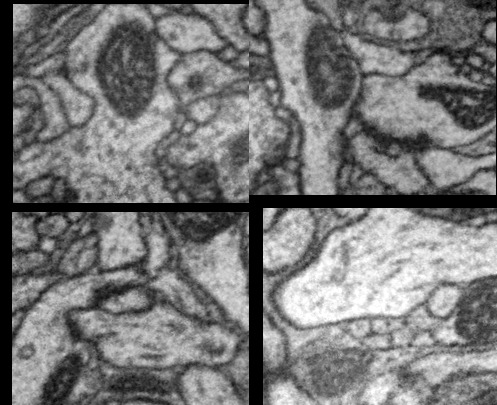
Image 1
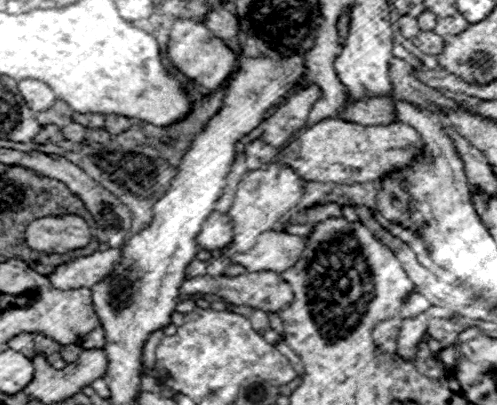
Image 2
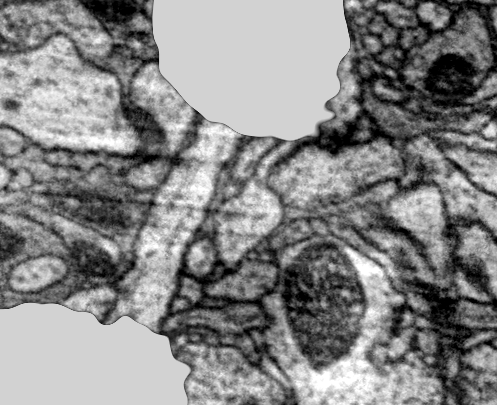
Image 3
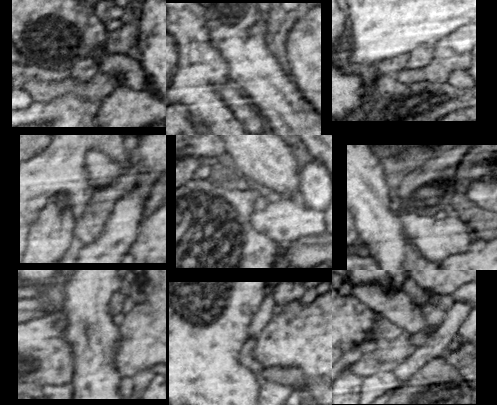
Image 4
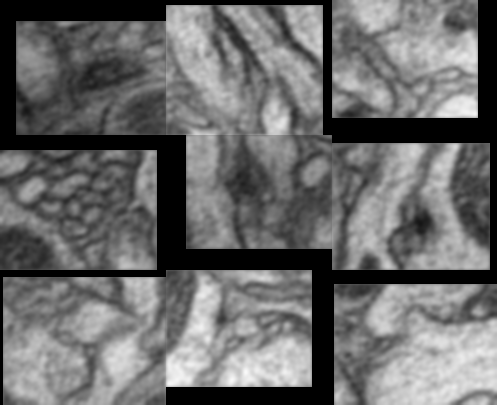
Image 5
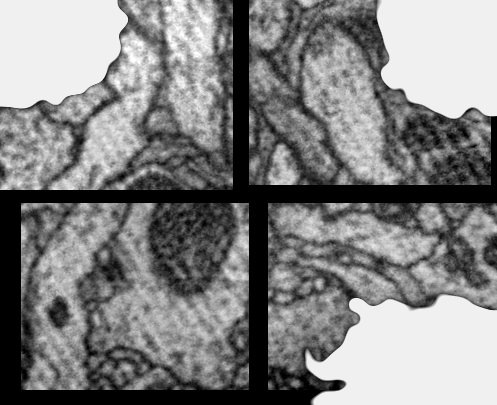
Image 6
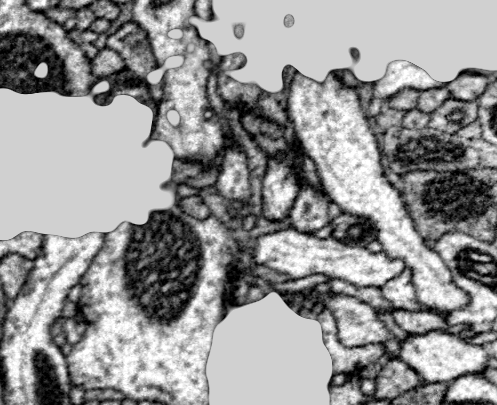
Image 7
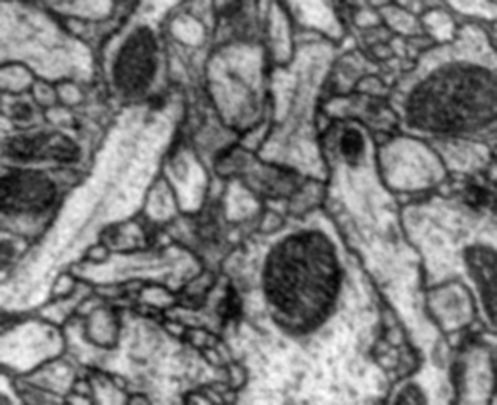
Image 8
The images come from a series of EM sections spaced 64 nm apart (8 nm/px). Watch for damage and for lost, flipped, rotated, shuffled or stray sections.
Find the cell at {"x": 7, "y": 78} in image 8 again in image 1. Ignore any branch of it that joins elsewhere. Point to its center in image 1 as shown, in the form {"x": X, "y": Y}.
{"x": 442, "y": 302}

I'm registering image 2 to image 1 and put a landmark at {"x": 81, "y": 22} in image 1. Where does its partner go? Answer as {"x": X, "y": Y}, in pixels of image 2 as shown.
{"x": 389, "y": 248}

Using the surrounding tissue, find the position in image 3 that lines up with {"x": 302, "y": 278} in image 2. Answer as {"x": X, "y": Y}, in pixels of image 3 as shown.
{"x": 288, "y": 303}

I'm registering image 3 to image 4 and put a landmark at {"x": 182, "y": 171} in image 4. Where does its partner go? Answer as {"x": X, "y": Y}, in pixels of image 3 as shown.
{"x": 333, "y": 219}

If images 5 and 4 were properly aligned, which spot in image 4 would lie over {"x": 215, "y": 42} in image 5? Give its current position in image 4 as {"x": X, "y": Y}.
{"x": 231, "y": 110}

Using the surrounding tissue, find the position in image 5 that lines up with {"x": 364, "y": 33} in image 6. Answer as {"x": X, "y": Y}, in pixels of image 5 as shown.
{"x": 356, "y": 377}

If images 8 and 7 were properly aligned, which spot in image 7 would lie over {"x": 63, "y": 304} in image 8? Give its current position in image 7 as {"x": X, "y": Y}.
{"x": 399, "y": 304}

